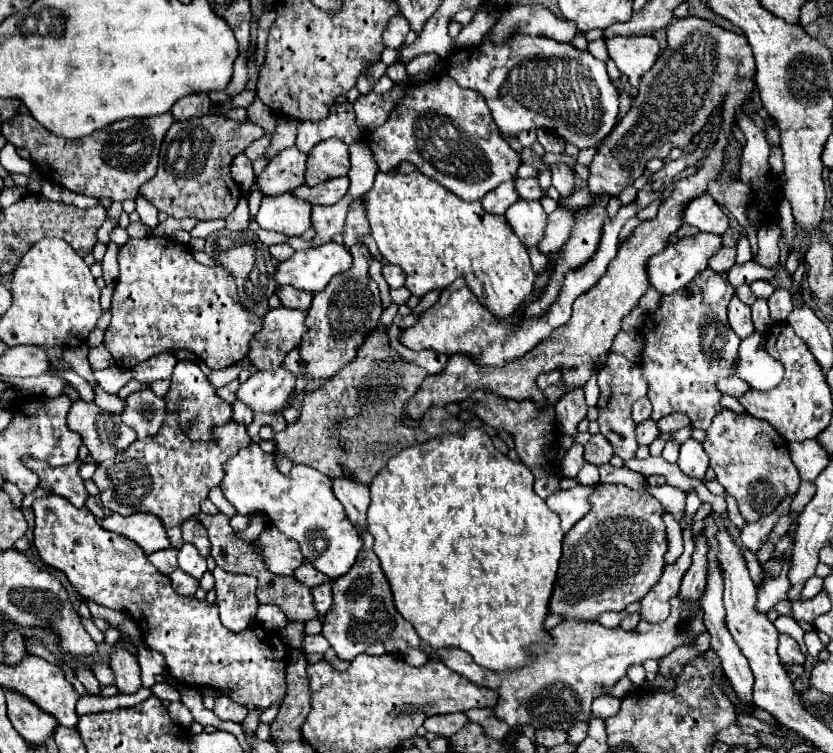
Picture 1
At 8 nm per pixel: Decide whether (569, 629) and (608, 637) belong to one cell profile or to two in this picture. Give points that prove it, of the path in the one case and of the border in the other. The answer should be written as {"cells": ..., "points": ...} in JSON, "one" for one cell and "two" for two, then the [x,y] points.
{"cells":"one","points":[[588,635]]}

